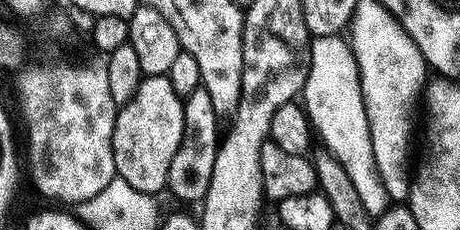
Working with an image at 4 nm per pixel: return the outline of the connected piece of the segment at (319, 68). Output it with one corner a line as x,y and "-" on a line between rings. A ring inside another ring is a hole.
333,34
316,37
309,46
309,65
315,70
315,74
307,74
309,85
315,86
315,106
323,106
323,118
319,118
319,122
323,122
327,138
335,138
335,150
373,150
355,55
348,39
-
335,114
339,114
339,118
335,118

